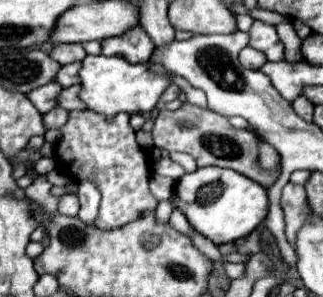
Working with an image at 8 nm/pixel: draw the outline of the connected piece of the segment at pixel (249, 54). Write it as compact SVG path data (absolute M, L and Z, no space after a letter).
M244 47L240 51L240 63L242 67L246 69L260 69L264 63L266 63L266 57L262 57L262 53L258 53L256 49L252 47Z

